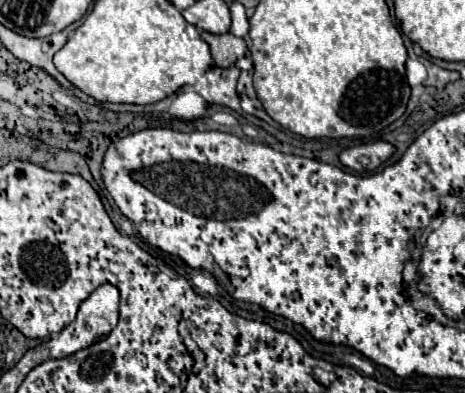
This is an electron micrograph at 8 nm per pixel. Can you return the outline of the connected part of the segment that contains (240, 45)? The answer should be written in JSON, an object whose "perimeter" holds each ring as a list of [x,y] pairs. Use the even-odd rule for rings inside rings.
{"perimeter":[[[202,32],[202,40],[208,42],[214,64],[218,68],[230,68],[238,58],[246,54],[246,42],[242,38],[236,38],[234,34],[210,34]]]}

